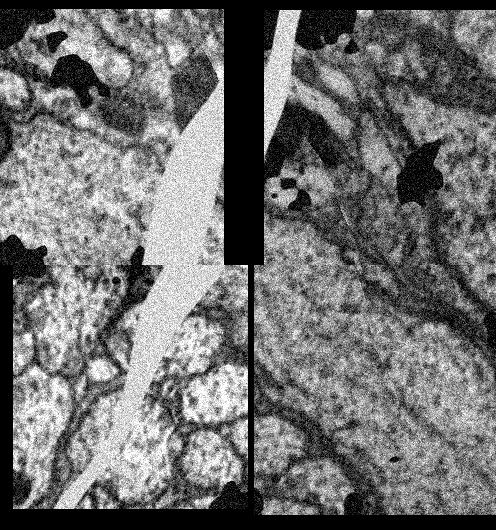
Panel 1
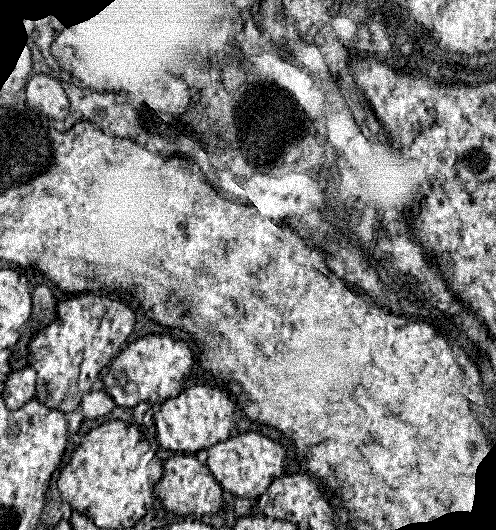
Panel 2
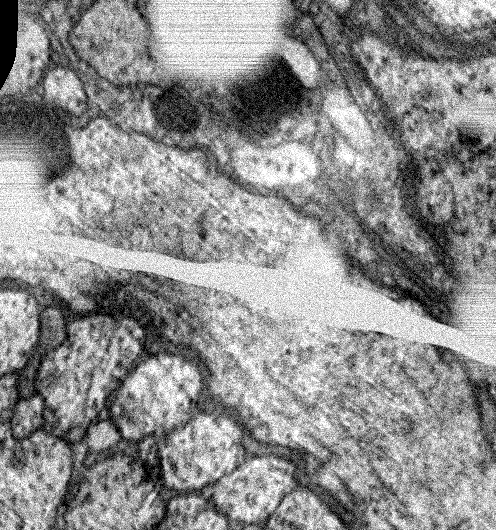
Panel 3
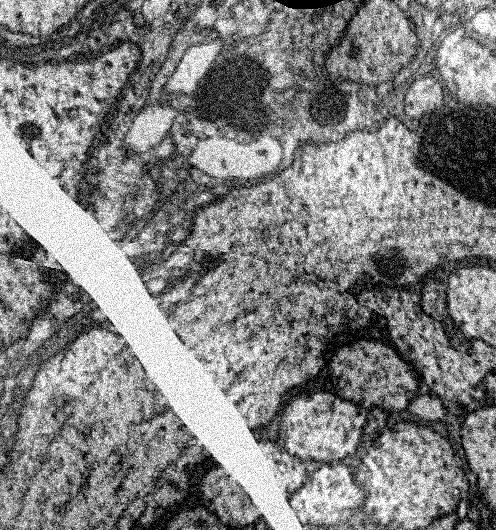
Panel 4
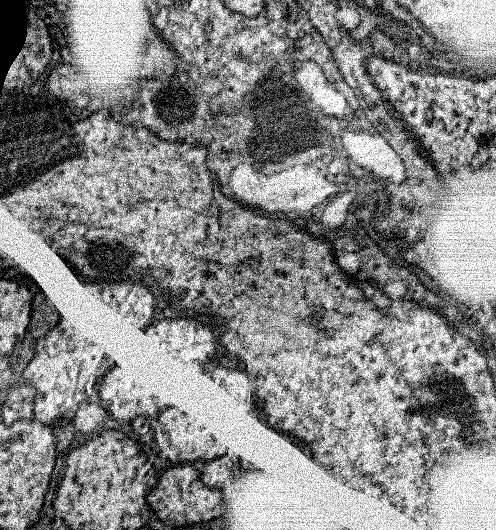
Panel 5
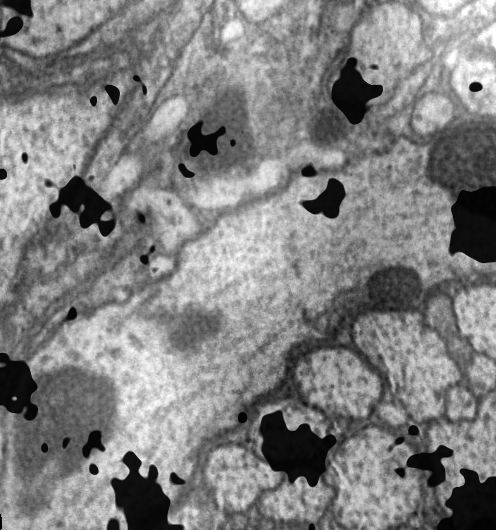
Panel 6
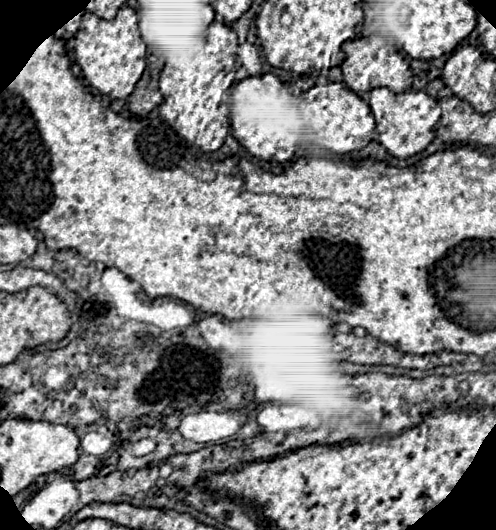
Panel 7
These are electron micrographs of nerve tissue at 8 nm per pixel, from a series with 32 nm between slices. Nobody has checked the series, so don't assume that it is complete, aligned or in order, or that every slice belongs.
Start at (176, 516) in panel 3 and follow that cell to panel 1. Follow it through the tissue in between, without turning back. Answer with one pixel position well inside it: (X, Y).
(211, 462)

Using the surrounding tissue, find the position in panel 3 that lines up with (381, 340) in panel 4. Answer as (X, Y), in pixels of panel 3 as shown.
(150, 355)

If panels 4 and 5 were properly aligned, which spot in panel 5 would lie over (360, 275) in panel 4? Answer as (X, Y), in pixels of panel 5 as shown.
(146, 270)

